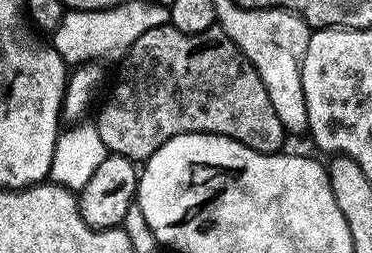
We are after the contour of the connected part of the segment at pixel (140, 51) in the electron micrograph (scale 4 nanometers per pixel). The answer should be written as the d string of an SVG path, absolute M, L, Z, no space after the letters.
M170 24L151 27L151 31L143 31L143 35L139 35L139 39L135 39L135 43L131 43L131 47L125 52L125 56L120 58L118 65L121 66L117 69L117 82L110 87L109 98L102 103L101 110L97 113L97 129L95 129L95 136L103 139L103 147L110 154L129 157L134 163L144 163L149 160L151 155L155 155L155 151L159 151L159 147L163 147L163 143L167 143L176 137L188 137L203 133L230 137L247 147L251 147L251 151L259 151L260 153L282 152L284 145L281 144L284 143L285 137L287 138L287 130L285 124L281 122L280 112L275 107L275 103L271 103L271 95L267 95L267 87L263 83L257 68L245 58L240 47L220 27L214 27L202 33L184 33Z

